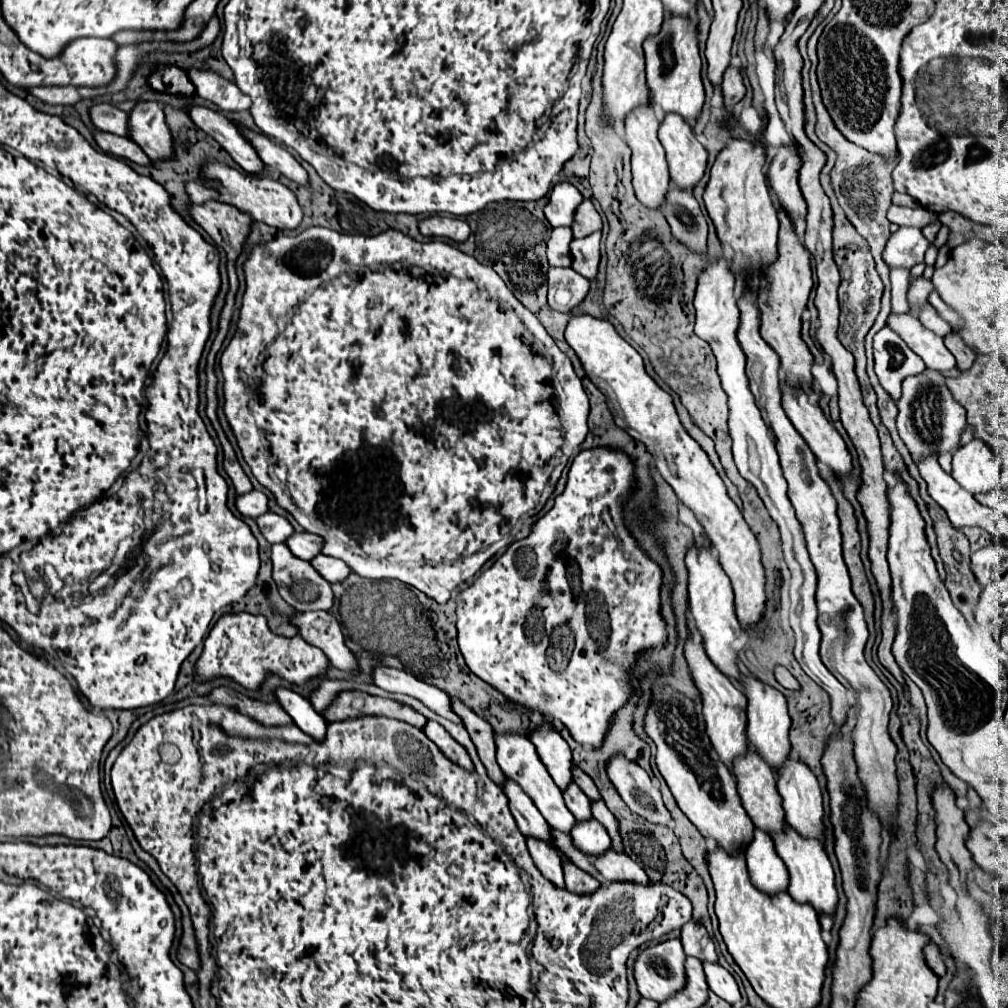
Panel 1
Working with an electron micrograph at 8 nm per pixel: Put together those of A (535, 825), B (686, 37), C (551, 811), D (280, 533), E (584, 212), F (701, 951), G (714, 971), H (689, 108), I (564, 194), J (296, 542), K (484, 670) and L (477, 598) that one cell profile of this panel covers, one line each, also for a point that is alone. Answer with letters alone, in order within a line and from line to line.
A
B H
C
D
E
F
G
I
J
K L

